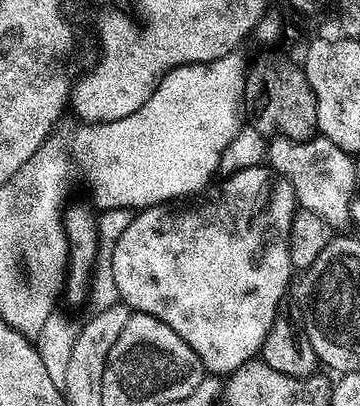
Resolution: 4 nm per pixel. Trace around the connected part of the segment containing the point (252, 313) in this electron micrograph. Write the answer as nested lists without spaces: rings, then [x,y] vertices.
[[[264,164],[249,167],[245,170],[239,170],[233,176],[224,178],[225,186],[221,189],[221,198],[218,201],[209,201],[206,205],[201,205],[198,209],[189,209],[185,214],[176,213],[173,207],[165,205],[150,205],[148,209],[142,209],[134,212],[131,223],[123,235],[115,243],[115,251],[109,266],[115,279],[117,296],[124,304],[128,305],[130,310],[135,313],[146,313],[155,318],[159,323],[167,323],[195,355],[199,355],[201,366],[209,375],[228,375],[241,365],[248,365],[261,352],[261,344],[267,331],[270,330],[271,323],[279,315],[277,309],[281,305],[281,296],[286,296],[287,290],[291,285],[289,273],[291,266],[289,264],[289,228],[291,219],[295,212],[295,194],[291,183],[287,179],[280,177],[274,169],[266,167]]]

